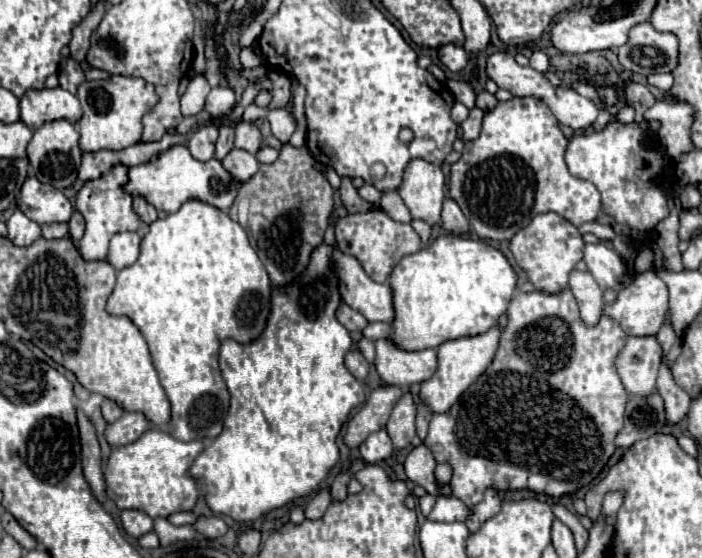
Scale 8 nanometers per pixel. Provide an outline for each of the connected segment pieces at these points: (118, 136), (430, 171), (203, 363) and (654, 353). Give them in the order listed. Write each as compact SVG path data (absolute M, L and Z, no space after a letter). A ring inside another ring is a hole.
M114 74L108 80L84 82L78 88L78 100L82 104L84 116L76 124L80 130L80 150L82 152L98 152L112 150L120 152L128 146L136 146L142 142L142 118L158 104L156 90L142 78L128 78Z
M414 160L406 168L398 194L406 202L412 218L420 218L434 226L440 224L442 202L446 196L444 186L446 178L440 166L434 166L426 160Z
M190 200L178 212L150 224L148 234L142 238L138 264L118 274L114 292L108 298L108 314L130 318L148 342L154 368L172 406L172 436L178 440L212 440L222 432L230 394L226 384L218 384L220 342L254 342L266 328L270 296L272 288L264 264L260 264L244 228L226 212L200 200Z
M630 336L616 356L616 372L630 396L650 396L662 362L662 348L654 336Z

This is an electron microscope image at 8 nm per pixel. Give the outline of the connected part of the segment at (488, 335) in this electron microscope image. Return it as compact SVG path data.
M496 324L494 328L480 336L468 336L440 344L438 370L430 380L420 384L420 398L432 408L432 412L448 412L448 408L460 398L460 394L468 390L468 386L488 368L488 364L492 364L492 356L496 356L496 348L500 342L500 332L502 326Z

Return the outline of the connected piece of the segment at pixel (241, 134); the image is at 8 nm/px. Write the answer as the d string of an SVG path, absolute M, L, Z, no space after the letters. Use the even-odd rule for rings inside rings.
M240 122L236 124L234 128L234 148L242 148L246 152L252 152L256 154L260 150L260 144L262 144L262 136L260 136L260 130L256 124L252 122Z

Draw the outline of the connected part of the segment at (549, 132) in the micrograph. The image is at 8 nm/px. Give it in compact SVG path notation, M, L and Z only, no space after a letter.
M526 96L498 102L494 110L484 114L480 136L472 142L466 142L462 158L452 164L448 192L452 200L462 208L472 230L484 240L510 240L518 230L528 226L528 216L532 218L542 212L556 212L574 226L582 226L584 222L598 218L602 200L598 188L592 182L580 180L568 172L564 162L566 148L568 138L562 134L558 120L540 98Z

